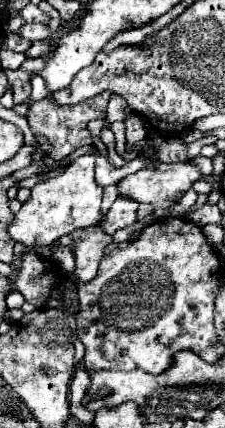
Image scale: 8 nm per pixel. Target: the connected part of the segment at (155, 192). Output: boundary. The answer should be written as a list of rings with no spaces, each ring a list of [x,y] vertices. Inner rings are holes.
[[[158,163],[118,183],[120,195],[154,207],[170,207],[202,177],[192,163]]]

